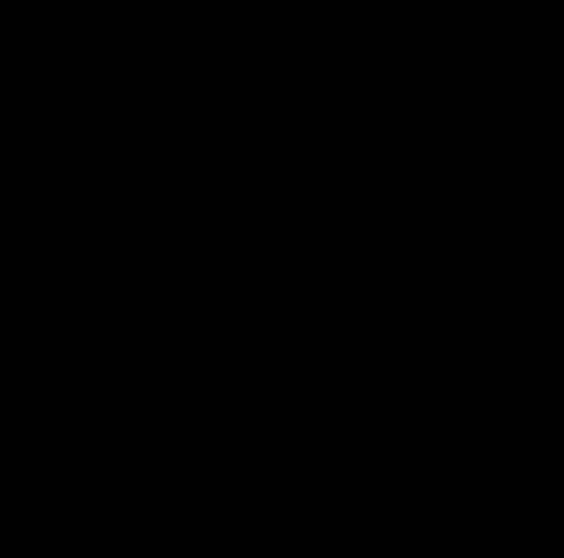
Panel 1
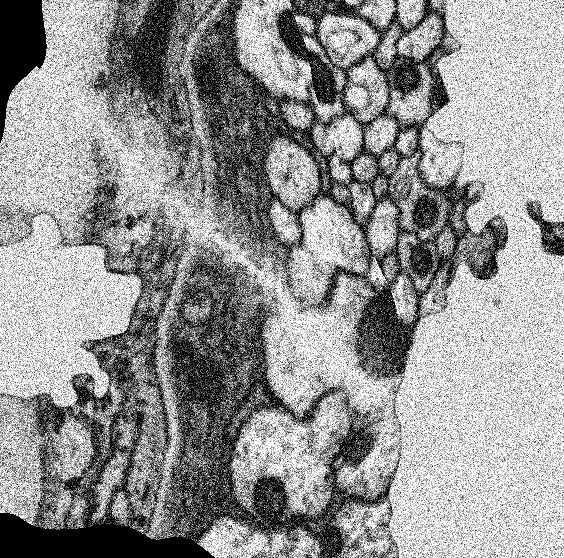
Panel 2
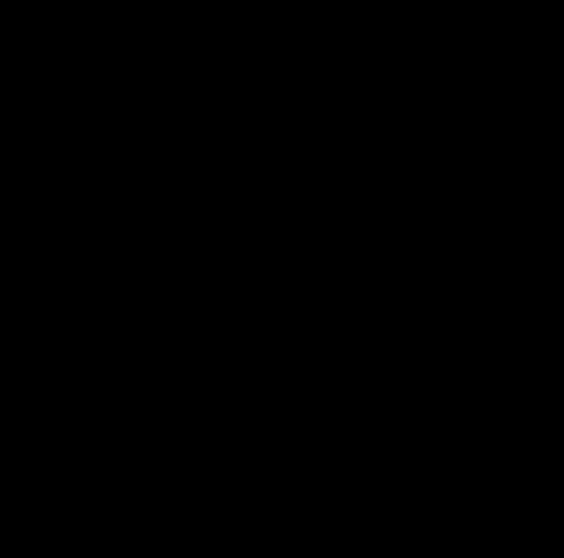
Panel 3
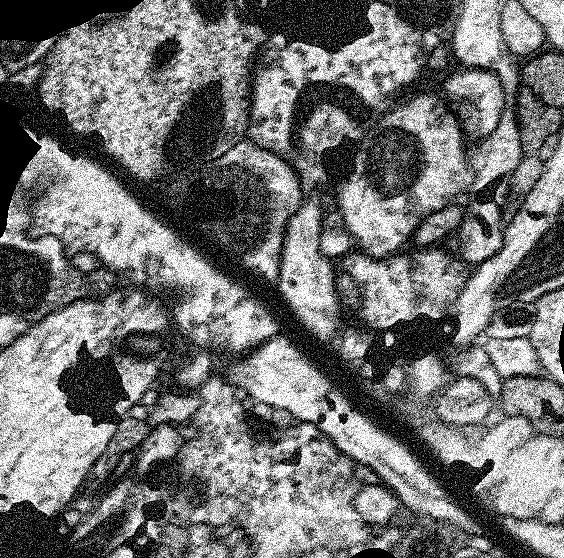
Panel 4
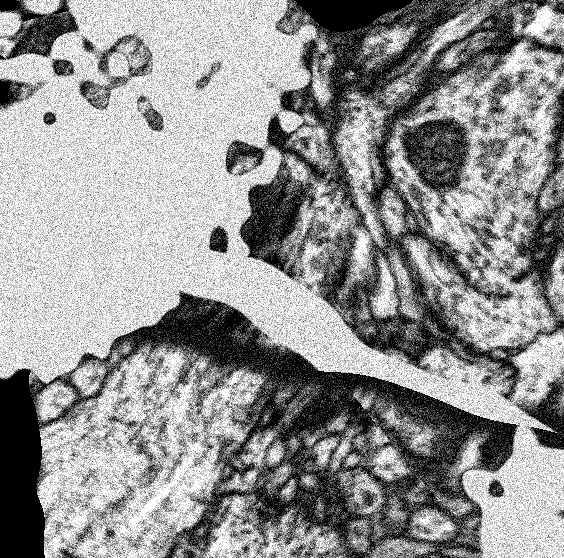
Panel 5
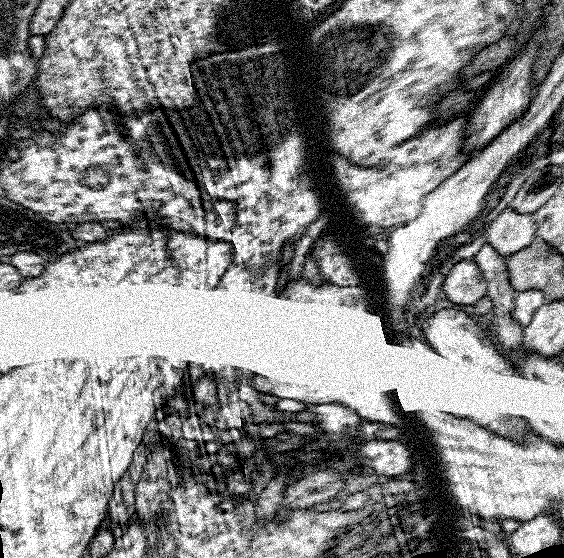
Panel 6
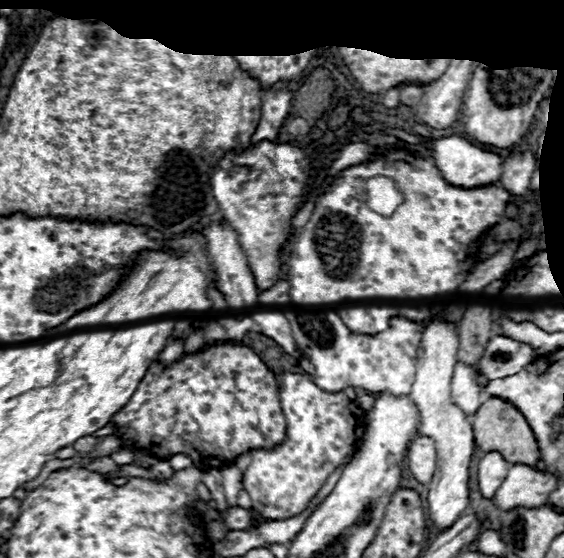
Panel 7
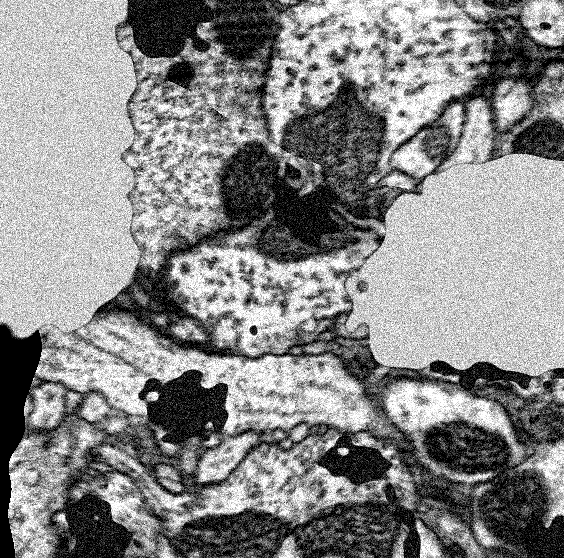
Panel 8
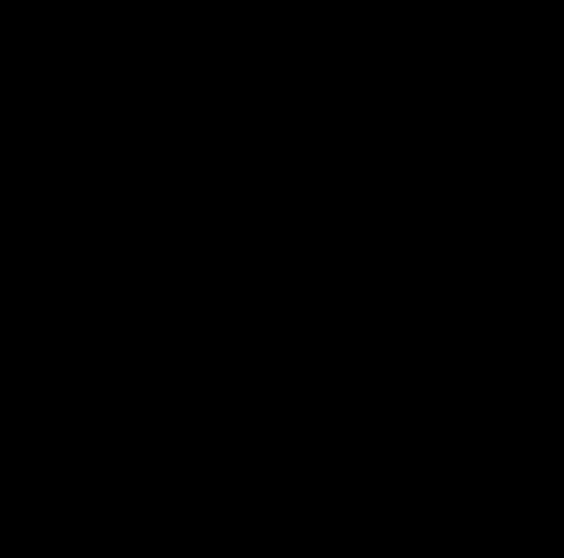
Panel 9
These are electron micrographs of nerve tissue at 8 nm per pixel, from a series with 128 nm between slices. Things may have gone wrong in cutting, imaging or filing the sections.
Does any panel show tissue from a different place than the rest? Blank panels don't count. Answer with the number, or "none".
2

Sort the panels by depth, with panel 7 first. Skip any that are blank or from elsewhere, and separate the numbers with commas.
7, 5, 6, 4, 8

